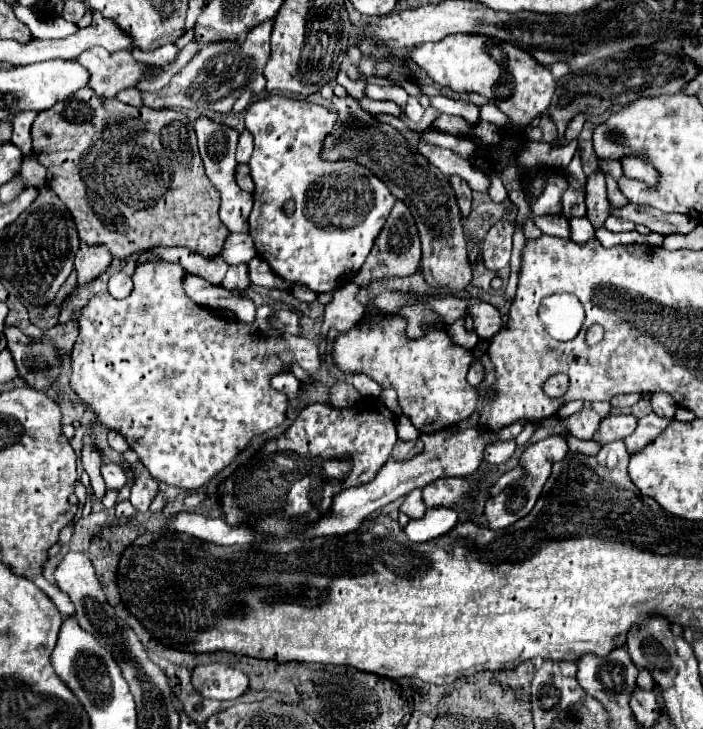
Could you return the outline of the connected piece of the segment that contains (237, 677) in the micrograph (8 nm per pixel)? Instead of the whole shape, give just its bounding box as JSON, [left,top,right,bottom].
[192,664,248,700]

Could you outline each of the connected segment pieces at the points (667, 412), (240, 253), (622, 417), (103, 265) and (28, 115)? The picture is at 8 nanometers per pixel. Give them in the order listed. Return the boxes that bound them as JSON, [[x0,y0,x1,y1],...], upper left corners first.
[[650,392,676,418],[220,234,256,266],[594,414,638,444],[76,244,112,284],[12,112,34,154]]

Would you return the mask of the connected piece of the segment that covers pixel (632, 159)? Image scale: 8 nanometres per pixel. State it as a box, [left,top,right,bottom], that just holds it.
[622,154,660,190]

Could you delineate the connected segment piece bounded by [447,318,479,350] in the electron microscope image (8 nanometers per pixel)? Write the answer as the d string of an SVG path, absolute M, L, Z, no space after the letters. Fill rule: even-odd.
M461 318L454 324L447 326L447 331L456 344L468 350L472 350L479 341L479 338L474 331L466 331L465 318Z

